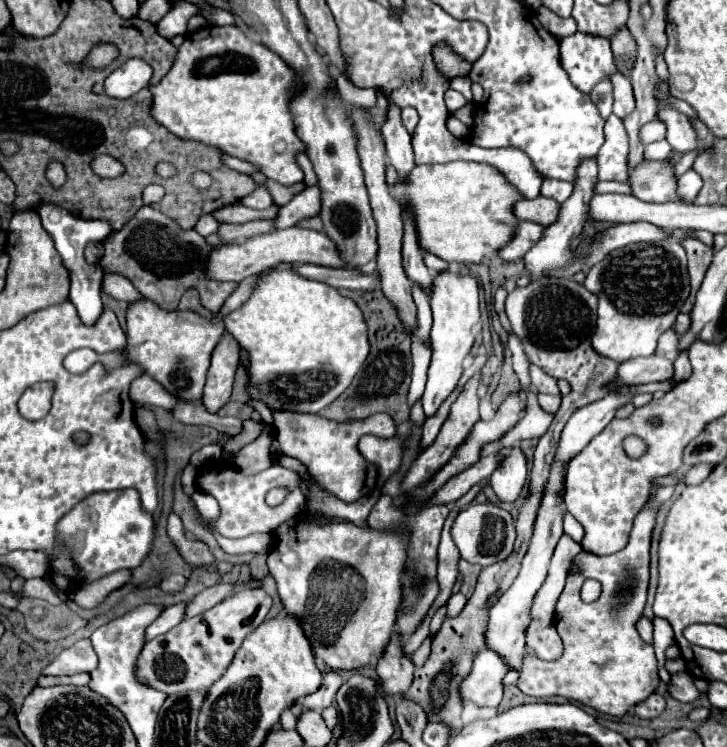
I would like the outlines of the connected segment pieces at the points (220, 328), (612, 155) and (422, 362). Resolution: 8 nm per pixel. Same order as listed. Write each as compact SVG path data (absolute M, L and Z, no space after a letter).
M252 275L240 281L238 289L224 301L222 309L216 315L212 315L212 319L206 319L196 311L166 311L146 297L136 301L136 305L128 305L128 313L126 313L128 351L124 355L128 355L130 361L142 365L146 373L152 375L156 381L160 381L172 395L180 397L180 405L176 405L174 409L174 417L178 421L186 425L206 425L228 435L240 433L242 429L240 419L220 417L206 411L206 407L202 405L202 389L210 367L210 355L224 333L224 317L234 309L238 309L244 301L248 301L252 291L256 289L258 279L260 275Z
M610 115L604 125L604 145L598 153L598 167L602 181L626 181L628 179L628 137L622 119Z
M412 287L414 303L418 307L418 325L416 333L412 337L412 361L414 361L414 371L412 371L412 385L408 391L408 405L412 407L418 397L424 393L426 385L426 371L428 371L428 361L432 357L432 347L430 347L430 327L432 327L432 313L430 313L430 303L428 303L428 293L422 291L420 287Z

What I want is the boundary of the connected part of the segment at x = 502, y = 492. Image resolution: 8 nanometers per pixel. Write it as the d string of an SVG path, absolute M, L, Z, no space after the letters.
M506 447L502 449L502 453L508 453L508 457L492 473L490 485L500 501L514 503L520 497L520 491L526 483L526 459L520 447Z

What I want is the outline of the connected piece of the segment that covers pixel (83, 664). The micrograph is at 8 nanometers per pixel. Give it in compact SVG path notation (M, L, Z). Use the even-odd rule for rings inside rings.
M82 639L72 647L64 649L52 663L48 663L42 675L76 675L76 673L90 673L96 669L98 657L92 649L90 639Z

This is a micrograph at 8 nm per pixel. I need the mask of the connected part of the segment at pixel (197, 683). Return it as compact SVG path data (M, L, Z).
M248 589L224 599L192 619L182 621L168 633L154 637L142 647L140 657L136 659L136 679L152 689L160 689L166 695L188 689L206 691L216 679L222 677L224 669L228 669L246 635L264 621L270 605L272 599L266 591Z

